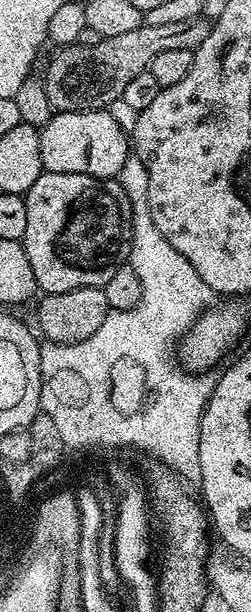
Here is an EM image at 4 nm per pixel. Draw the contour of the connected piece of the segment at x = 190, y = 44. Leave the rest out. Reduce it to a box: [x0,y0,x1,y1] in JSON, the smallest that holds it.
[42,16,213,112]

